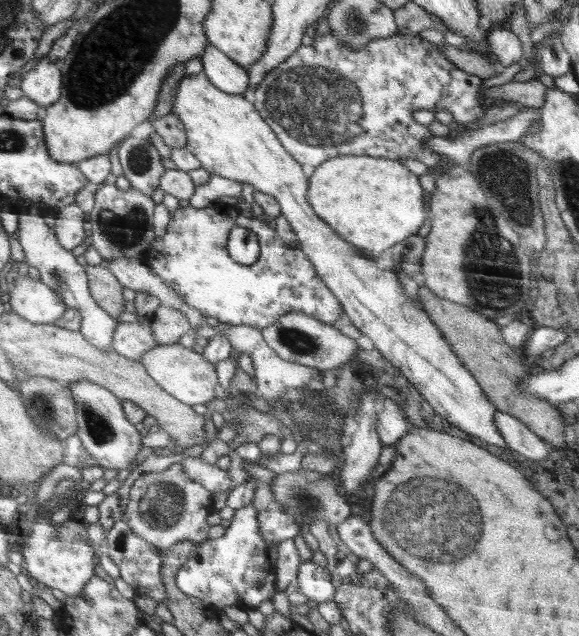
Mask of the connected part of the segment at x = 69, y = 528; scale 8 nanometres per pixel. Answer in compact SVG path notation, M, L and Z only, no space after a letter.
M71 519L61 526L53 526L51 520L32 524L29 532L23 533L16 542L23 556L23 570L33 582L41 582L46 588L55 588L68 596L79 596L93 573L93 549L87 541L87 529L81 523L71 523Z

